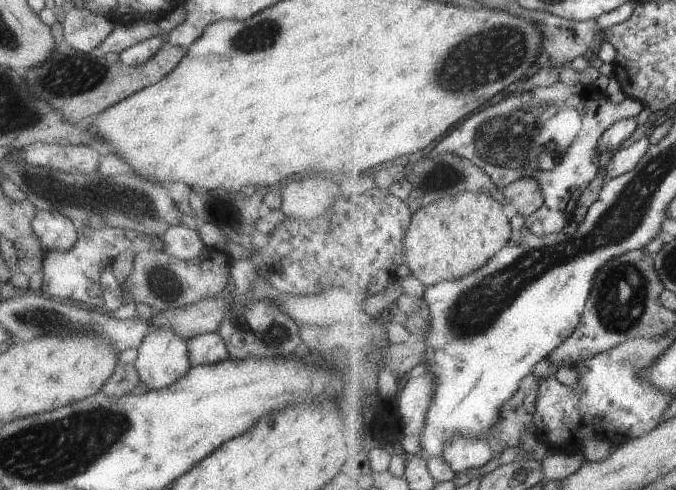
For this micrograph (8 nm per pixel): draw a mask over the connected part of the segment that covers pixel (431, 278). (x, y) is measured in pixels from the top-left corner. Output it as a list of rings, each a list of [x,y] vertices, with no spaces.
[[[467,191],[447,196],[413,213],[405,236],[406,265],[424,285],[459,280],[485,266],[516,234],[511,231],[508,211],[493,196]]]

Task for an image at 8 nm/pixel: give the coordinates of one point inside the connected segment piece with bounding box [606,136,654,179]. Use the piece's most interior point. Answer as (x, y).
(624, 160)

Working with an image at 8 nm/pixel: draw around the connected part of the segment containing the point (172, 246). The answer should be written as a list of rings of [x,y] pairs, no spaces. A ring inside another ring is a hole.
[[[183,225],[169,226],[160,239],[165,253],[186,261],[200,258],[205,248],[197,231]]]

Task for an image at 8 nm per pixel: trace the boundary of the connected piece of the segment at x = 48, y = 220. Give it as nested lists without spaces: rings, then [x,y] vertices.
[[[37,210],[31,218],[31,228],[44,252],[65,252],[77,242],[77,229],[61,214]]]

